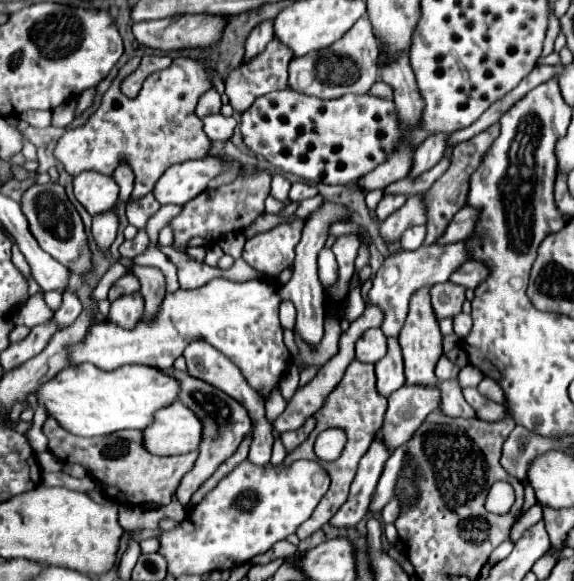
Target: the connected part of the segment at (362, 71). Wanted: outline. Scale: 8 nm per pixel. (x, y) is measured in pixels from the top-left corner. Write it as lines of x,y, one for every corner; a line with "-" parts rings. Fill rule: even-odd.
363,16
355,22
355,26
351,26
351,30
347,30
347,34
343,34
343,38
333,42
329,48
293,58
289,64
289,88
323,100
341,98
345,94
369,94
369,88
379,78
377,56
379,44
371,32
369,18

